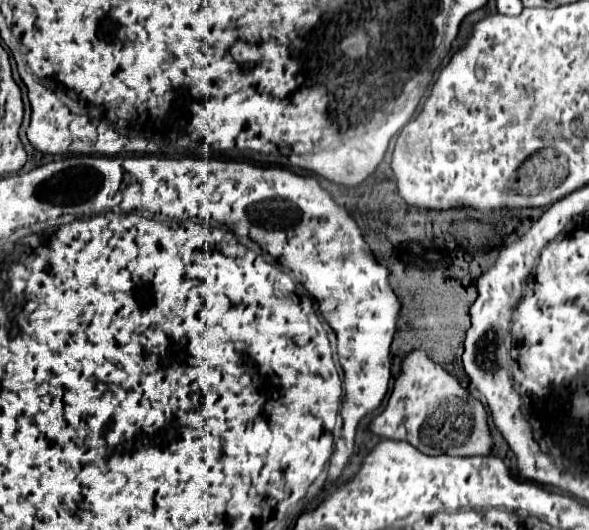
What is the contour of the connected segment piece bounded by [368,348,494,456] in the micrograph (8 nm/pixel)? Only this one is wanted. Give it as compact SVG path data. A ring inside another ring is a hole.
M418 348L402 358L400 376L394 382L388 404L370 422L368 430L380 438L406 440L428 456L478 456L490 454L494 446L488 428L488 412L482 402L472 398L450 372L420 354Z

